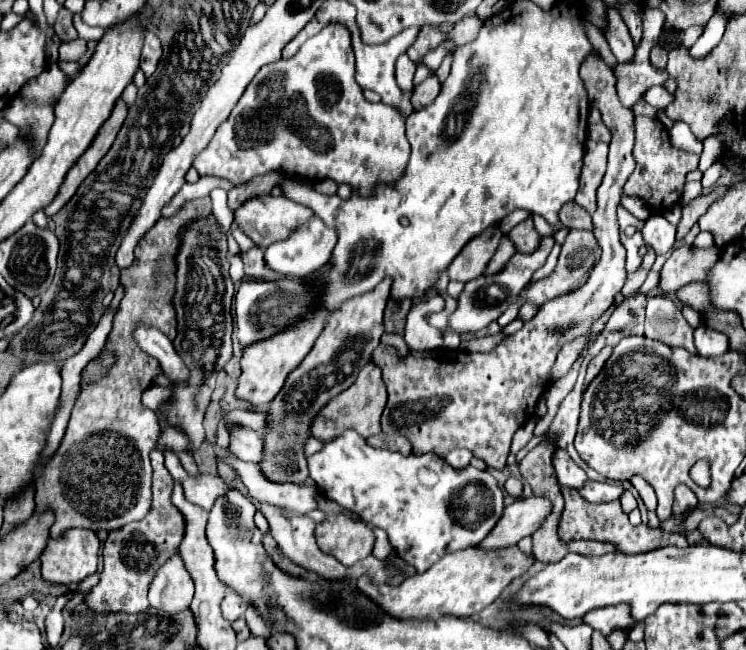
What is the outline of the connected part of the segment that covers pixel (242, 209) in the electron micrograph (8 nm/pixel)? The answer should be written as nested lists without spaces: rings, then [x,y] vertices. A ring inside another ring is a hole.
[[[271,194],[261,196],[261,198],[249,198],[235,210],[235,222],[259,248],[267,248],[271,242],[283,240],[285,234],[291,234],[293,228],[301,226],[305,220],[309,220],[309,216],[311,216],[309,208],[285,196],[271,196]]]

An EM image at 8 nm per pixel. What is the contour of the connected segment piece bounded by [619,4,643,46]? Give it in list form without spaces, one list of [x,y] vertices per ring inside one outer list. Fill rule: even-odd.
[[[627,4],[627,6],[621,6],[619,12],[623,14],[623,20],[631,32],[631,38],[635,42],[635,46],[639,46],[641,42],[641,36],[643,36],[643,22],[641,22],[641,6],[637,4]]]

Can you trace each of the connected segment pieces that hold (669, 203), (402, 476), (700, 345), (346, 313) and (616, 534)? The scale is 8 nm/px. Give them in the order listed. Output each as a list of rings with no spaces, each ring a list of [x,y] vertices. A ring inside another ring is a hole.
[[[635,116],[633,156],[635,156],[637,166],[633,174],[629,176],[629,180],[625,182],[623,194],[633,194],[633,196],[643,198],[643,202],[657,214],[663,214],[671,210],[673,206],[677,206],[685,192],[685,176],[689,170],[697,168],[699,156],[673,148],[669,142],[667,128],[659,120],[647,118],[647,116]]]
[[[345,430],[309,456],[309,476],[329,500],[383,528],[393,550],[417,572],[425,572],[445,554],[481,542],[503,512],[503,492],[489,472],[473,466],[455,470],[437,454],[403,456],[373,448],[355,430]],[[471,482],[477,484],[475,498],[467,492]]]
[[[701,324],[695,330],[695,348],[701,356],[721,356],[729,350],[729,338],[719,330]]]
[[[385,278],[373,292],[357,296],[335,310],[329,316],[319,338],[315,340],[313,350],[287,376],[285,386],[271,400],[263,434],[265,458],[259,464],[261,472],[271,482],[303,484],[307,480],[305,444],[311,438],[309,426],[313,426],[313,418],[319,414],[321,406],[325,406],[325,402],[329,402],[333,396],[347,390],[355,382],[361,368],[371,360],[371,352],[377,348],[379,338],[385,332],[383,314],[389,300],[389,288],[391,280]]]
[[[561,486],[563,498],[565,498],[565,512],[561,516],[559,522],[559,538],[563,542],[571,542],[571,540],[581,540],[581,538],[595,538],[601,542],[611,542],[617,546],[617,552],[623,554],[641,554],[641,552],[649,552],[661,546],[687,546],[687,538],[683,534],[677,532],[665,532],[661,528],[649,528],[645,524],[633,526],[627,518],[627,514],[621,508],[621,502],[603,502],[603,504],[591,504],[585,502],[577,490],[569,488],[569,486]]]

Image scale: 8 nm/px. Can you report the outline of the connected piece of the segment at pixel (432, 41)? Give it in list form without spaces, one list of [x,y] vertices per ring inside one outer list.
[[[423,26],[417,40],[413,42],[413,46],[407,50],[409,58],[417,64],[429,50],[435,50],[443,40],[449,40],[451,34],[441,34],[437,28],[433,26]]]

